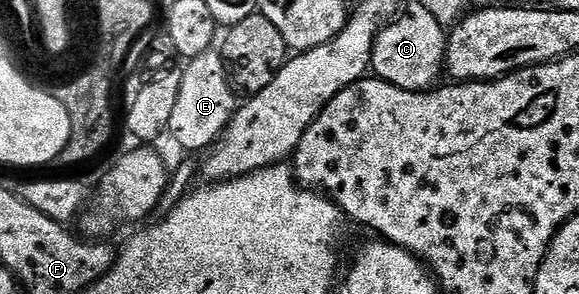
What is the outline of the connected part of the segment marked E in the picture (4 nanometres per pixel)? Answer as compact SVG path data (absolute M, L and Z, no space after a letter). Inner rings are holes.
M211 48L200 56L189 59L182 70L180 96L176 96L176 108L172 108L172 120L168 131L186 152L209 151L226 131L234 116L236 90L226 74L225 60L217 49Z

